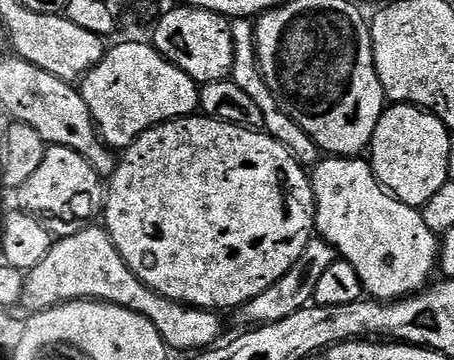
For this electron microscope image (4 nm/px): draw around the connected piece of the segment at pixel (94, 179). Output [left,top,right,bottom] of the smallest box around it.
[19,145,105,222]

